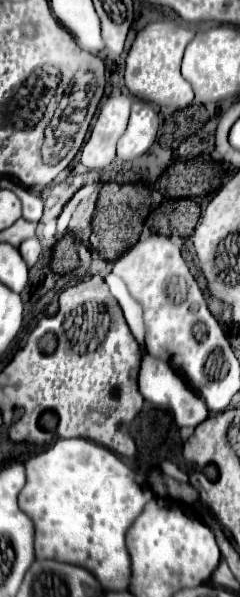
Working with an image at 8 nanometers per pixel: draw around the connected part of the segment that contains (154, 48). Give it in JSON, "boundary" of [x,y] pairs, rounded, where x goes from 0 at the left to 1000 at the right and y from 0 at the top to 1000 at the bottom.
{"boundary":[[[642,35],[617,39],[558,65],[550,82],[525,95],[525,146],[550,159],[592,169],[625,169],[650,176],[692,176],[725,183],[767,183],[800,173],[808,152],[792,139],[750,122],[750,102],[767,79],[800,69],[808,49],[767,45],[725,35]]]}

